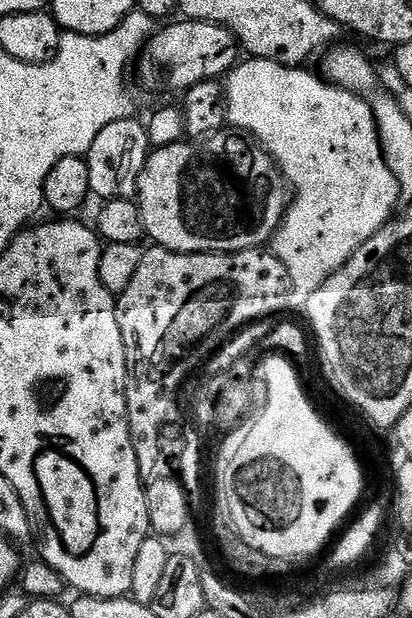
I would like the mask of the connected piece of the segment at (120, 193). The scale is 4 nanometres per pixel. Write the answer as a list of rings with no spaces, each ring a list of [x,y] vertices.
[[[137,118],[116,120],[111,122],[111,126],[103,126],[95,142],[91,142],[91,150],[84,157],[91,174],[90,193],[94,197],[101,196],[102,201],[133,200],[150,151],[149,129],[142,121],[140,124]]]

